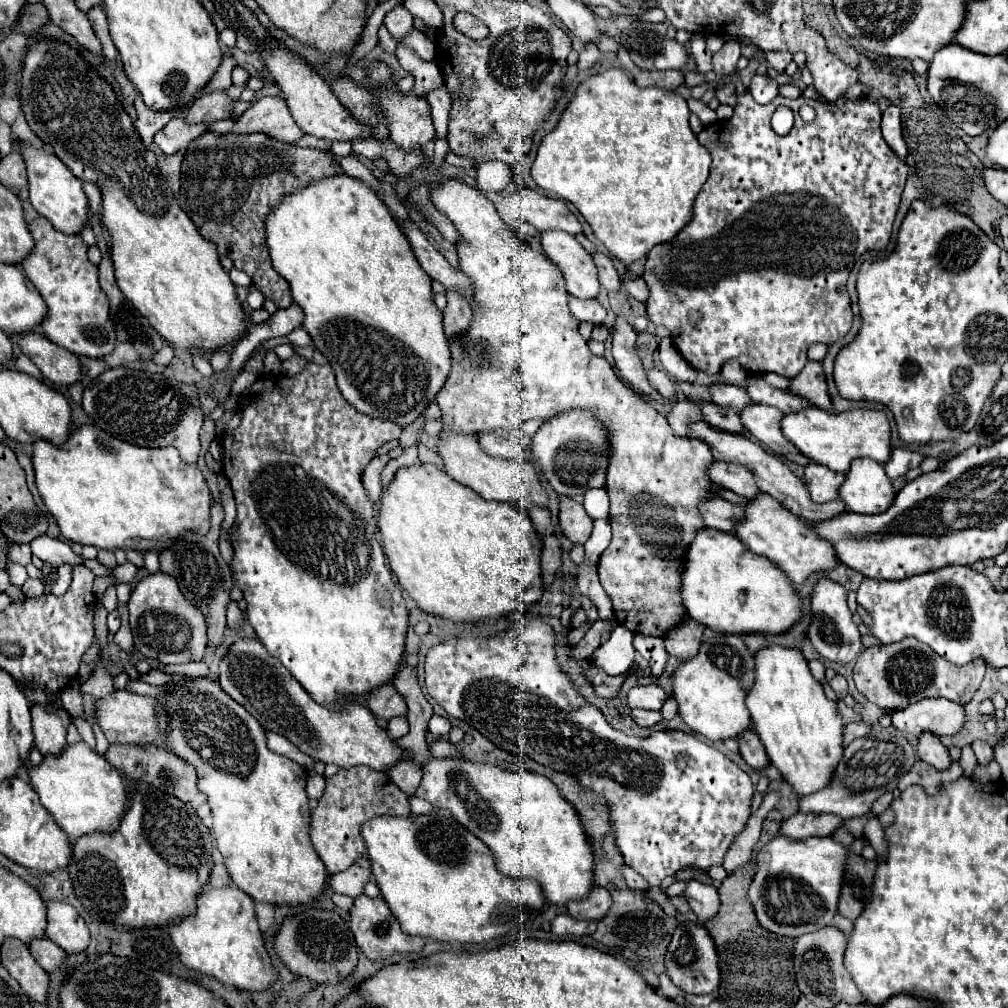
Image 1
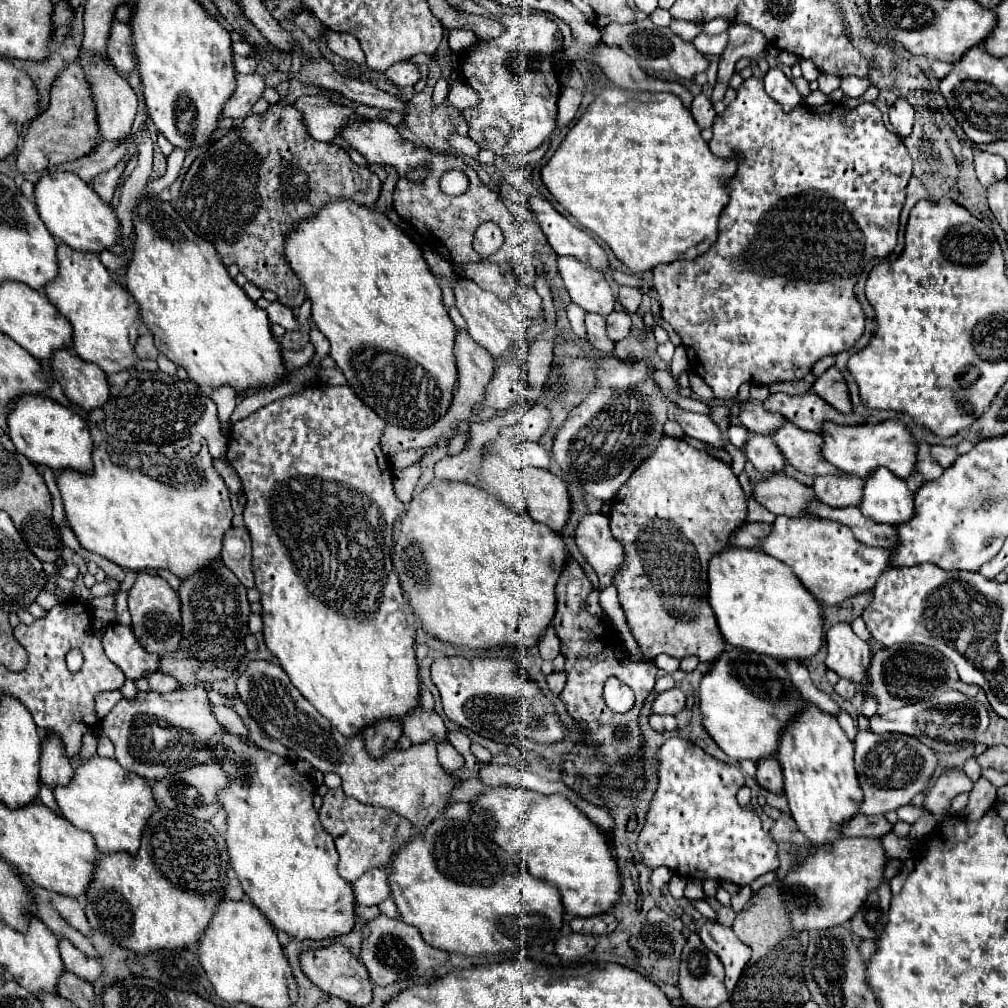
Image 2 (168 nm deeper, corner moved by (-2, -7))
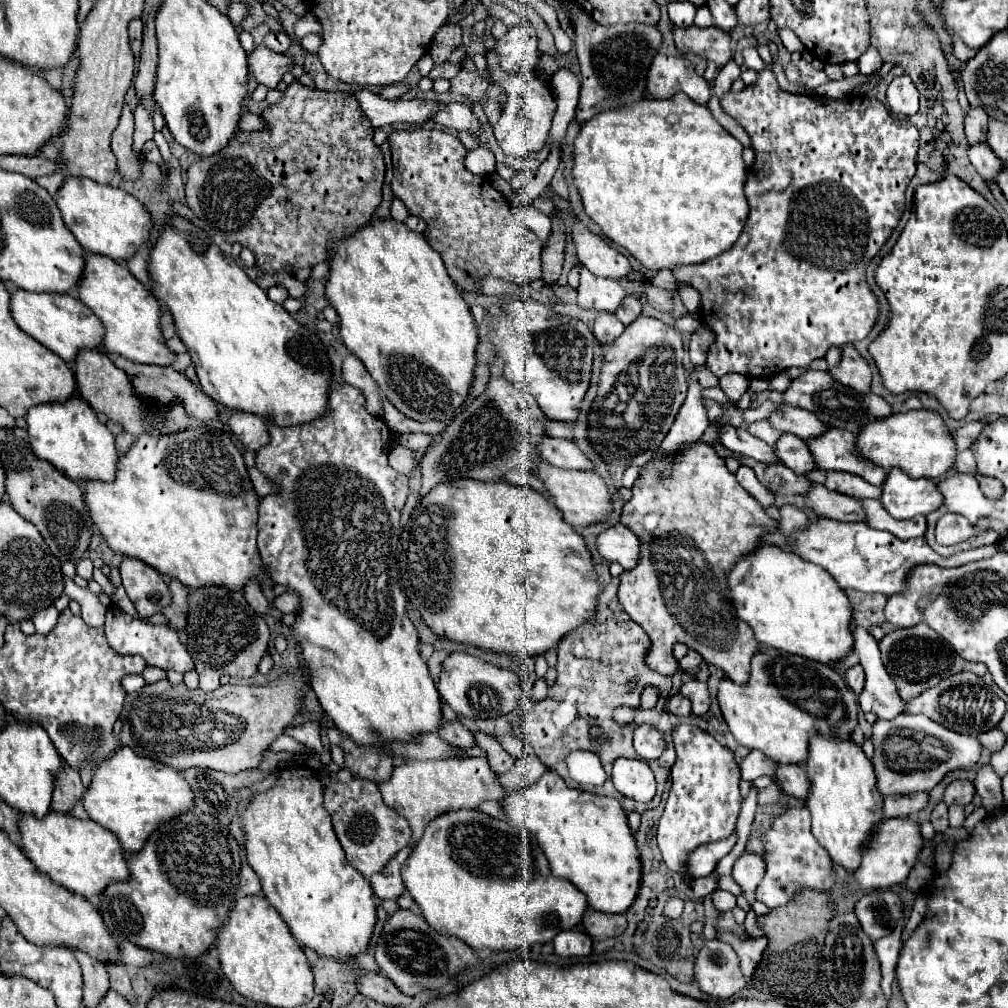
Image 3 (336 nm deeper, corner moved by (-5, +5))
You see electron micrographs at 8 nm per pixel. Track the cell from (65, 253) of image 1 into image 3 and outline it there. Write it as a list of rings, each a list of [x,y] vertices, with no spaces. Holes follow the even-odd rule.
[[[89,254],[85,262],[85,276],[77,288],[77,298],[87,304],[105,324],[107,334],[103,340],[105,352],[115,352],[131,362],[171,366],[175,352],[165,344],[161,332],[161,308],[149,288],[145,288],[127,266],[107,258]]]

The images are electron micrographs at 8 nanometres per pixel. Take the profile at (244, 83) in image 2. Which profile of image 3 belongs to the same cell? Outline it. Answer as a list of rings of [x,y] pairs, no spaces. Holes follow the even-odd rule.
[[[257,46],[251,54],[249,54],[249,72],[251,76],[265,84],[267,88],[277,88],[283,80],[285,72],[291,72],[291,68],[295,66],[295,58],[289,54],[279,54],[269,50],[267,46]]]

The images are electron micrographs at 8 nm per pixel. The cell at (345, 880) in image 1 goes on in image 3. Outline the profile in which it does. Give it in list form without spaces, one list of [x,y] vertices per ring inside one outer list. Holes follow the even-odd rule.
[[[403,848],[393,858],[393,862],[387,864],[387,868],[381,874],[375,874],[371,878],[371,886],[373,886],[373,892],[375,892],[377,898],[381,898],[381,900],[387,900],[387,898],[397,900],[405,892],[405,884],[401,880],[401,866],[409,858],[409,854],[411,854],[411,848]]]

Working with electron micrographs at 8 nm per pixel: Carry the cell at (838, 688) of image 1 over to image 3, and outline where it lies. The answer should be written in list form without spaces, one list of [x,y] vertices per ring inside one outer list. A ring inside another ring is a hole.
[[[861,664],[853,666],[851,670],[847,670],[845,680],[847,680],[847,684],[851,686],[851,690],[859,696],[859,694],[861,694],[861,690],[863,690],[863,686],[865,686],[865,672],[861,670]]]

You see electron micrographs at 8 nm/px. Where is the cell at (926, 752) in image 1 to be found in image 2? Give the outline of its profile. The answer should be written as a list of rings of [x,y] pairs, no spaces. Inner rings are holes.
[[[946,768],[940,774],[940,778],[936,780],[936,784],[932,786],[932,790],[928,792],[928,796],[924,800],[924,808],[934,814],[944,814],[948,810],[950,800],[956,794],[970,792],[970,790],[972,790],[972,780],[964,774],[964,770]]]

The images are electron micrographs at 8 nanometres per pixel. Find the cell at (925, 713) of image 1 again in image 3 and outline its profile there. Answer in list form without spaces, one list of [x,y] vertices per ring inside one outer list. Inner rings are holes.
[[[961,672],[961,674],[949,676],[947,680],[941,680],[937,686],[909,700],[907,714],[925,714],[949,730],[979,736],[981,732],[995,728],[1001,722],[1005,710],[1007,710],[1005,700],[999,698],[983,678],[975,676],[973,672]]]

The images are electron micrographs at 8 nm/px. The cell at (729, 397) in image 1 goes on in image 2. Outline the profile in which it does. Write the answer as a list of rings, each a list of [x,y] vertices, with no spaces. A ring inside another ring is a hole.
[[[748,400],[748,402],[740,404],[738,420],[740,420],[740,424],[746,426],[750,432],[770,434],[770,432],[774,432],[774,430],[782,424],[784,416],[778,414],[778,412],[768,412],[768,410],[764,410],[762,404]]]

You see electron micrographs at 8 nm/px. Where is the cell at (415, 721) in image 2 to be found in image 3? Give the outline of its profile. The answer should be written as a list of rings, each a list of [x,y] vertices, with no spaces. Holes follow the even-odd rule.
[[[443,722],[443,726],[437,732],[445,742],[457,746],[457,748],[473,748],[475,736],[471,730],[467,730],[461,722]]]

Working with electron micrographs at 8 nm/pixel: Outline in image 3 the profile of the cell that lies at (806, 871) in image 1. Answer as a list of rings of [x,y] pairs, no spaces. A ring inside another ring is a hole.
[[[889,818],[881,822],[873,834],[873,842],[867,846],[861,866],[855,874],[851,874],[849,890],[871,890],[871,888],[889,888],[893,884],[903,884],[915,866],[919,852],[923,846],[919,822],[911,818]]]

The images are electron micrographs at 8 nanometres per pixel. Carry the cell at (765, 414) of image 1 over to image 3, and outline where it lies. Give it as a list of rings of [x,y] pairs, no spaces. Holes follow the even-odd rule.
[[[829,428],[823,436],[809,440],[807,446],[813,452],[819,468],[825,472],[851,472],[875,486],[881,486],[881,482],[885,482],[887,470],[873,466],[873,462],[865,462],[865,458],[861,458],[861,454],[853,450],[853,434],[847,430]]]

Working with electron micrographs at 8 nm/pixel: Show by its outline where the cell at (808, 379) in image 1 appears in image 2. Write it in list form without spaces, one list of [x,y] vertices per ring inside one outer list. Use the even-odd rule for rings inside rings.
[[[834,366],[828,368],[820,378],[816,378],[816,382],[812,386],[812,392],[818,394],[822,400],[830,402],[830,406],[834,406],[838,412],[842,412],[842,414],[852,412],[846,382],[844,382],[842,374]]]

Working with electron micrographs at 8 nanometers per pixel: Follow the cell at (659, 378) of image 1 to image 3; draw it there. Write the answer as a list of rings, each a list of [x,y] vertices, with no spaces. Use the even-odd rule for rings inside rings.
[[[723,426],[723,430],[719,430],[719,440],[727,450],[731,450],[735,454],[749,456],[763,464],[779,464],[779,458],[777,458],[777,454],[773,454],[773,448],[745,430],[739,430],[733,426]]]

